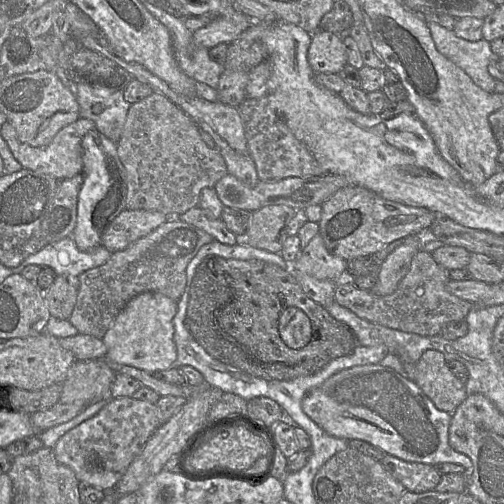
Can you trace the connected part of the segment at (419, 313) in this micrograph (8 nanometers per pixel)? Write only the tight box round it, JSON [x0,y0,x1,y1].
[334,249,474,336]

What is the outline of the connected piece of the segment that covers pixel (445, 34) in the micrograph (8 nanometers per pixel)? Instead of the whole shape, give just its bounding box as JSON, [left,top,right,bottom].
[428,22,497,92]

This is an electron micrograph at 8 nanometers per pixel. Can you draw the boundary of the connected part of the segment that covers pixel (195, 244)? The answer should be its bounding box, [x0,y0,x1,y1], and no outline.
[68,218,213,339]

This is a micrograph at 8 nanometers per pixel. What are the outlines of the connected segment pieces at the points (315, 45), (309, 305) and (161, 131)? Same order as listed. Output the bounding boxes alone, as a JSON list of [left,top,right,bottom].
[[307,30,347,74],[184,256,358,381],[116,92,227,216]]

